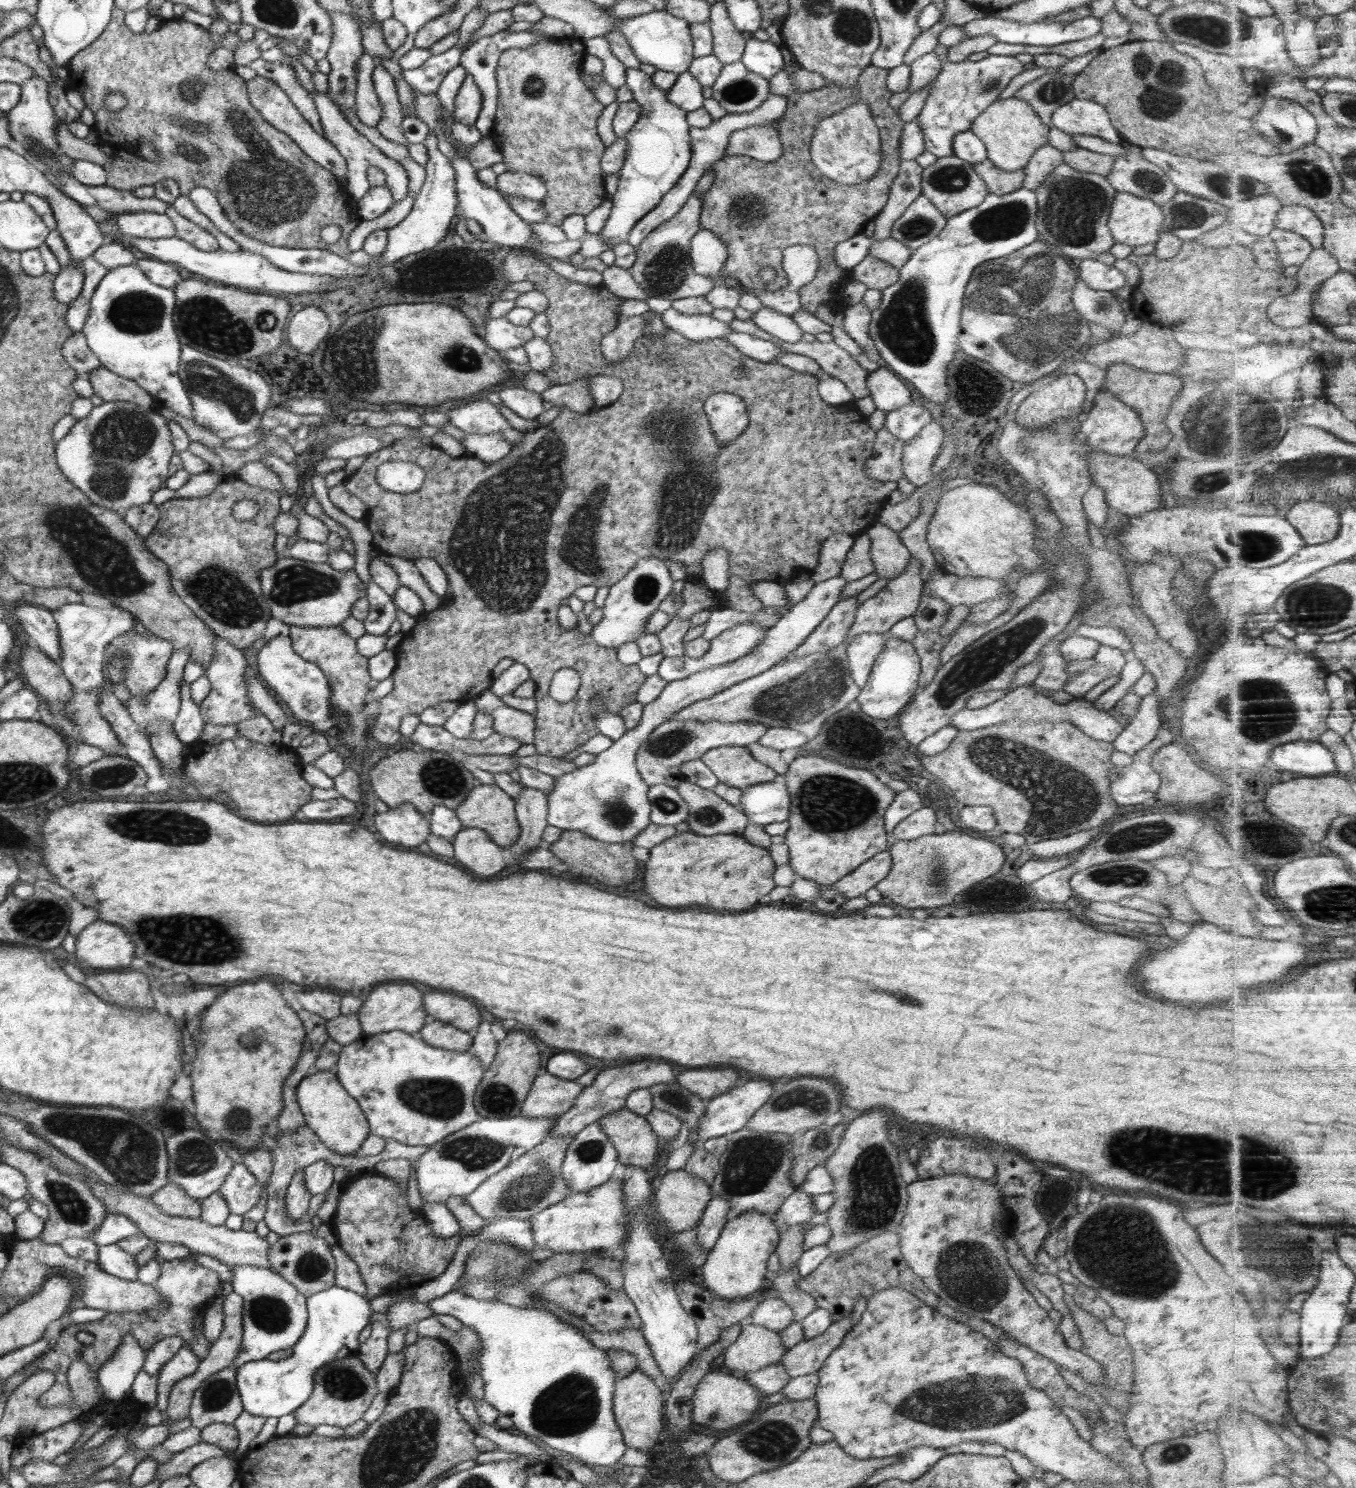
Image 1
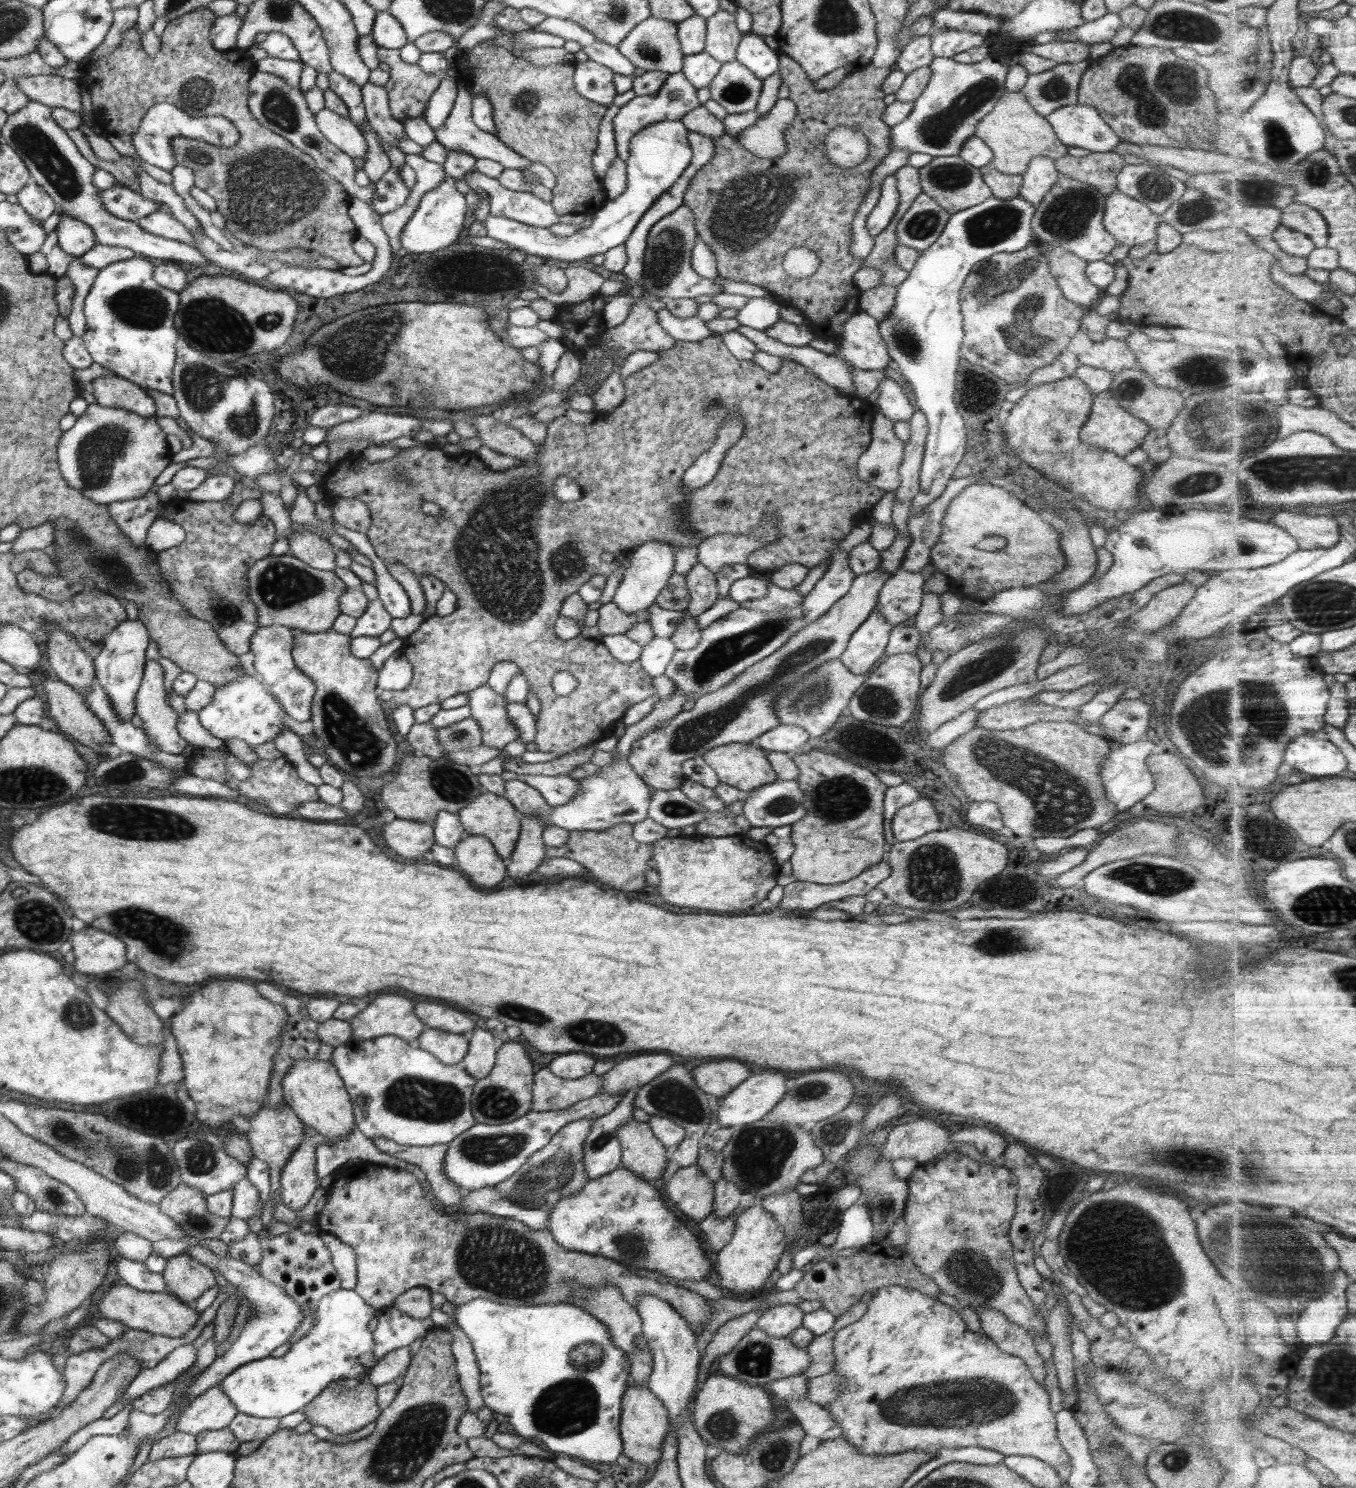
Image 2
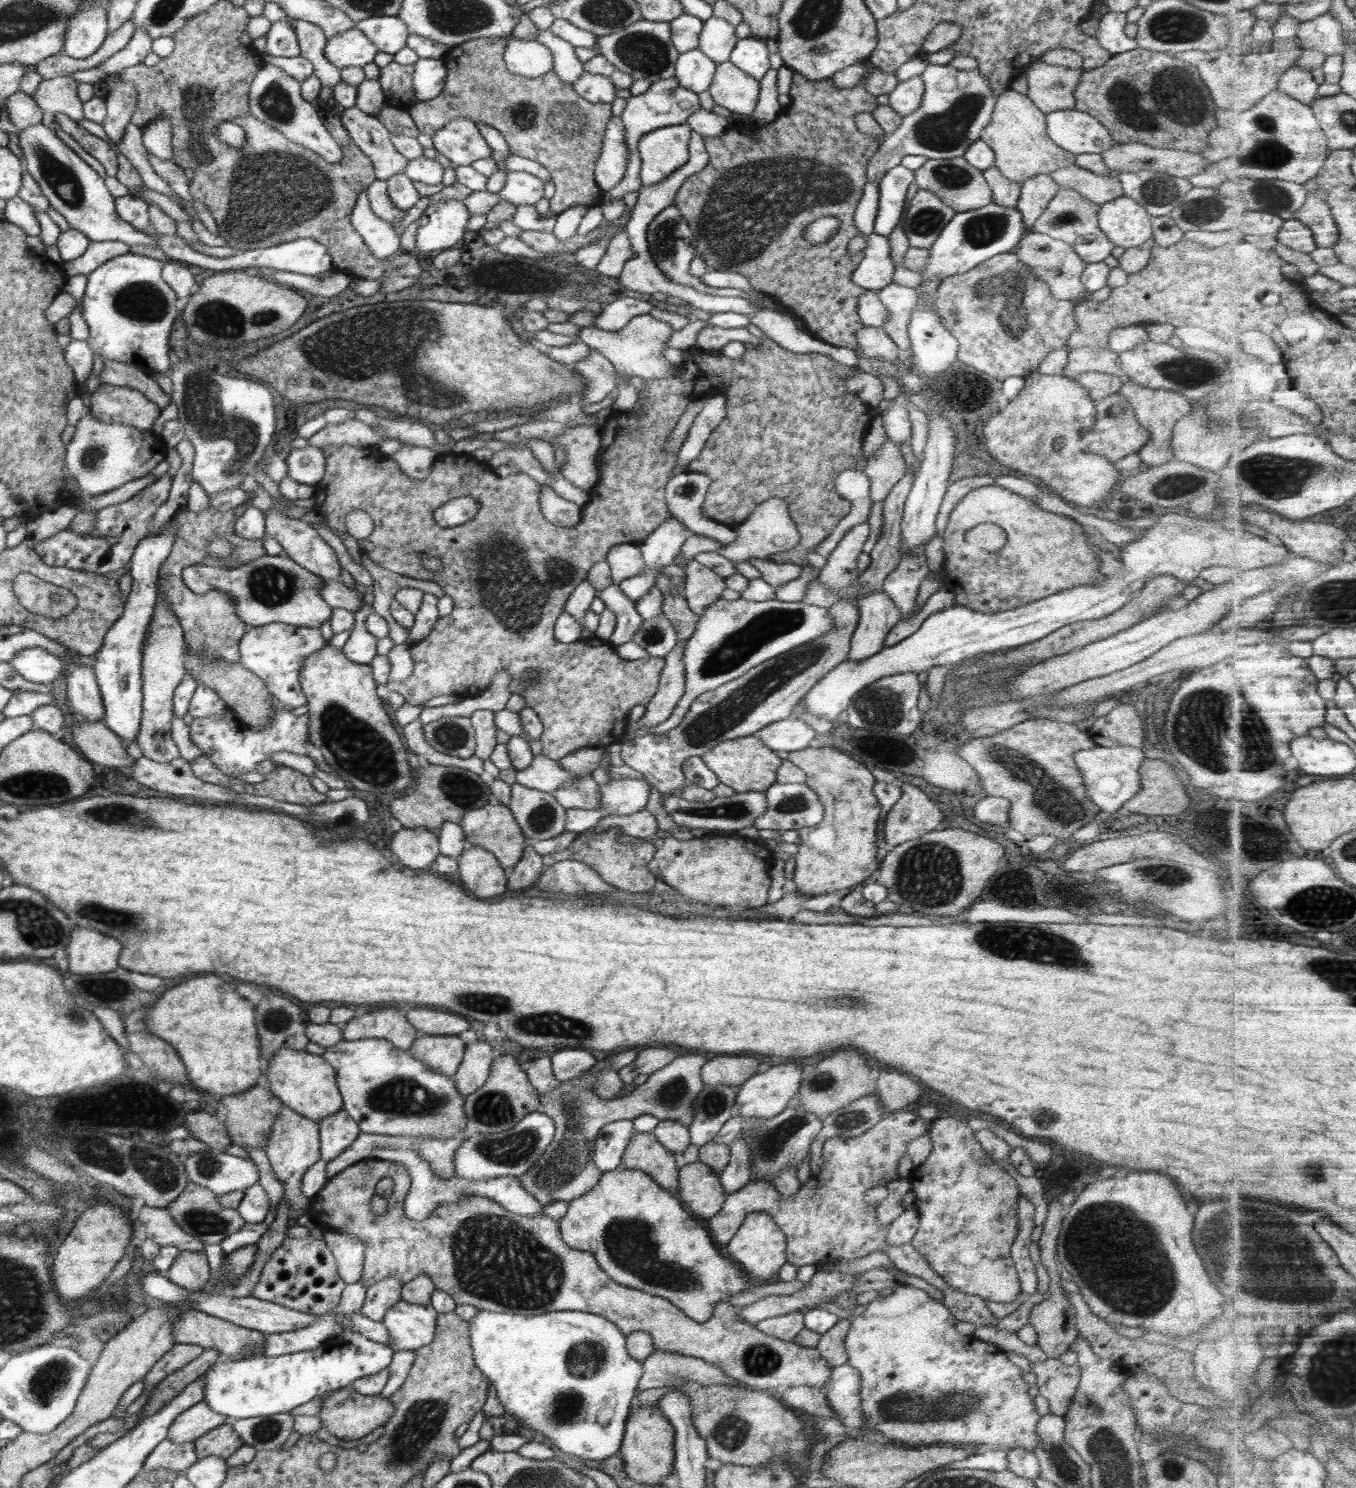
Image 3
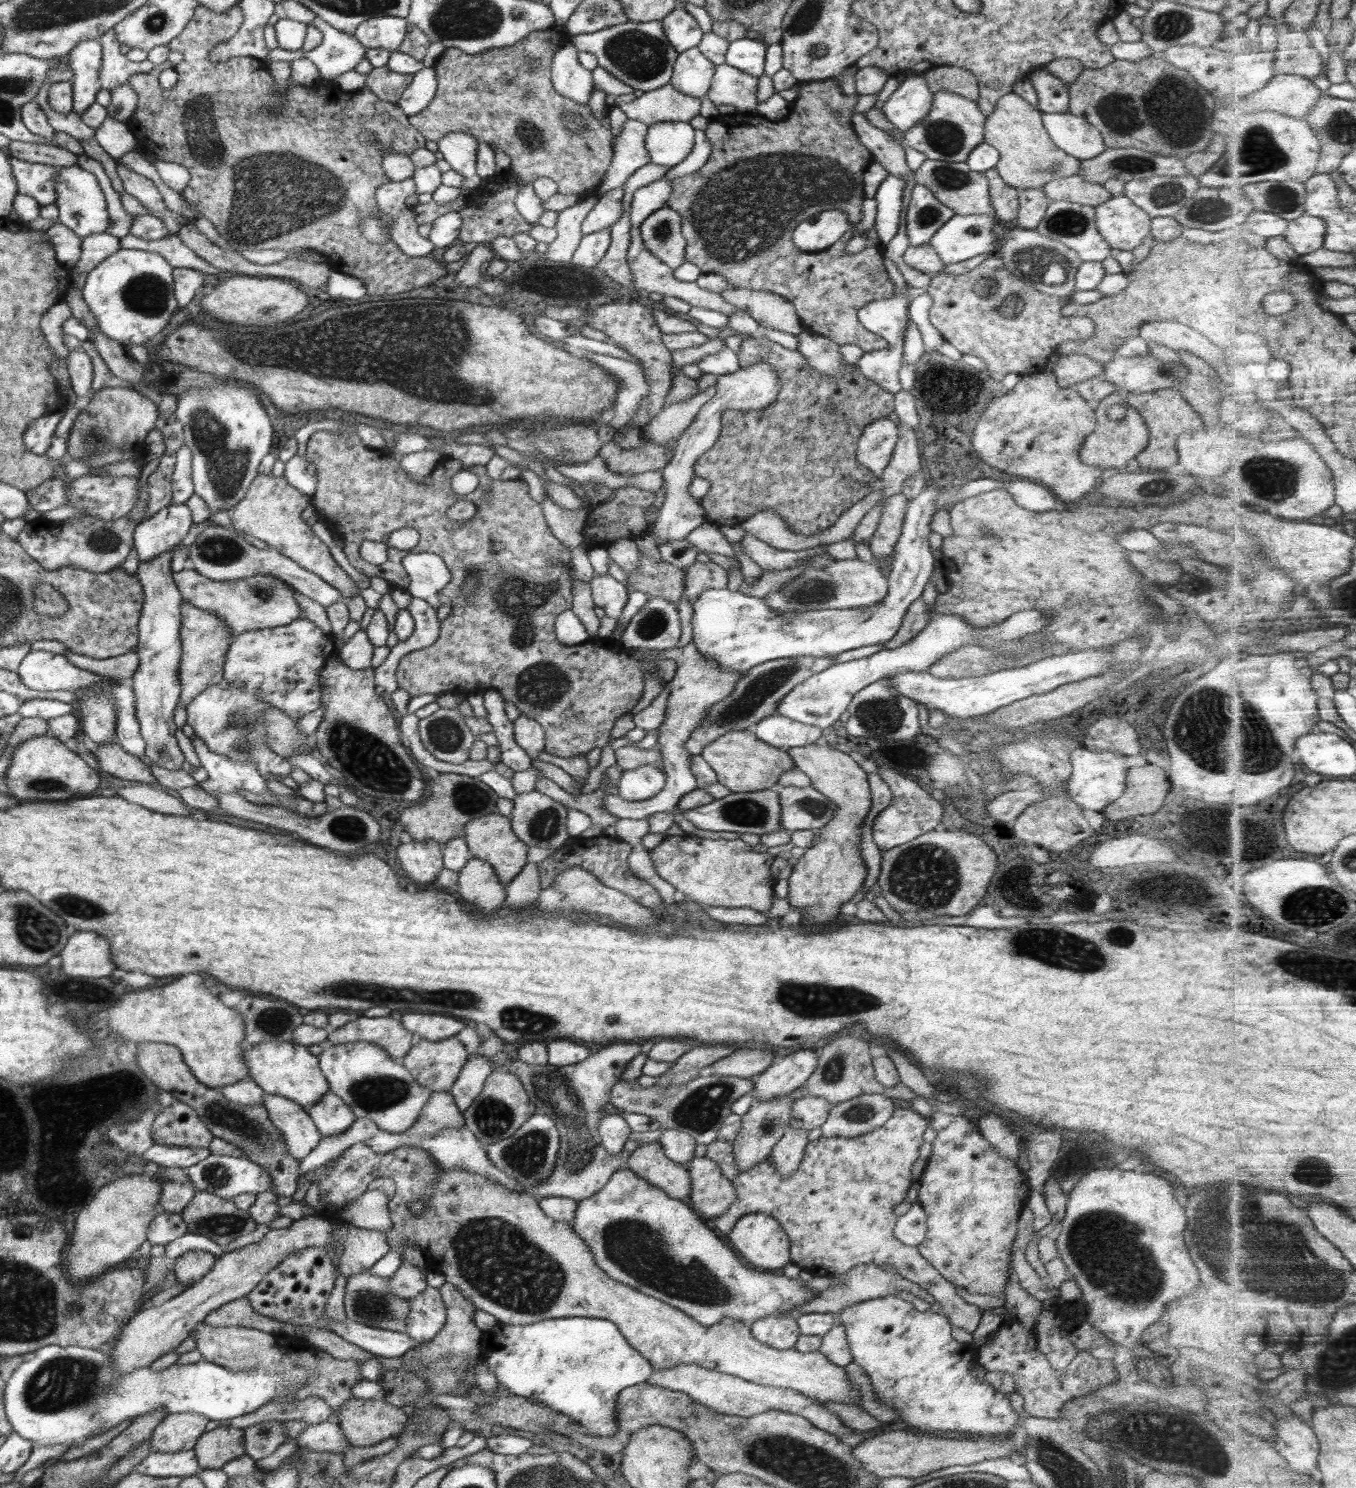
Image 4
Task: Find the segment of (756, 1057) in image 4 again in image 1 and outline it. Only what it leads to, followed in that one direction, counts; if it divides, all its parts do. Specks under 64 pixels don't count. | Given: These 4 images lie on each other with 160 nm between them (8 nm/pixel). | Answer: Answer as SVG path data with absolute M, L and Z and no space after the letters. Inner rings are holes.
M688 1070L680 1074L676 1081L683 1089L703 1099L711 1099L731 1091L738 1074L734 1070Z

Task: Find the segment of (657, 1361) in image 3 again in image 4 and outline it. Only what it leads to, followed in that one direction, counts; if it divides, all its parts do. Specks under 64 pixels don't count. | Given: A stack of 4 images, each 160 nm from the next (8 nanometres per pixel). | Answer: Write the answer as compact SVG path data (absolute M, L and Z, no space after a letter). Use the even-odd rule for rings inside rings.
M682 1364L664 1371L653 1371L652 1376L650 1376L647 1382L664 1389L688 1394L692 1400L721 1414L752 1417L753 1415L764 1413L766 1410L782 1410L806 1418L814 1427L828 1431L838 1438L846 1438L856 1433L846 1428L840 1422L840 1418L836 1418L836 1414L830 1414L824 1405L817 1401L812 1401L811 1398L799 1394L794 1390L761 1386L760 1384L747 1382L746 1380L742 1380L742 1378L737 1378L730 1374L702 1368L696 1364Z

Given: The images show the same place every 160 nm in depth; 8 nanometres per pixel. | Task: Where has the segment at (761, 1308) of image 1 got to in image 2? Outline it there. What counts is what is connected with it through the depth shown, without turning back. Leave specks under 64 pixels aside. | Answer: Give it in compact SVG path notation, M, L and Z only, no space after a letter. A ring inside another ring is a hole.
M774 1305L761 1314L755 1326L774 1338L784 1338L788 1337L793 1330L803 1326L804 1315L798 1305Z

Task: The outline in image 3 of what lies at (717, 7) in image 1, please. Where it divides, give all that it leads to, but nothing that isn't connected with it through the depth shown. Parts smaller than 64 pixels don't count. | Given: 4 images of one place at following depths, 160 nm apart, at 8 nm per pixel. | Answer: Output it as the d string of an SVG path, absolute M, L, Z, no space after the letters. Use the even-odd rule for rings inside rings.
M712 15L703 21L698 49L718 65L729 61L738 39L734 26Z

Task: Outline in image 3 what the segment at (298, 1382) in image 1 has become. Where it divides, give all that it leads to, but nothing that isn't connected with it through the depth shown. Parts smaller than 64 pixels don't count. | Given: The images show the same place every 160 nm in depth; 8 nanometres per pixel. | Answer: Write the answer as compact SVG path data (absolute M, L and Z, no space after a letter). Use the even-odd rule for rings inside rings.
M351 1326L342 1328L341 1335L306 1352L282 1354L274 1358L262 1354L236 1362L221 1356L205 1372L208 1380L203 1401L213 1412L234 1420L284 1414L316 1396L347 1388L354 1380L376 1374L390 1365L393 1355L390 1347L366 1338Z

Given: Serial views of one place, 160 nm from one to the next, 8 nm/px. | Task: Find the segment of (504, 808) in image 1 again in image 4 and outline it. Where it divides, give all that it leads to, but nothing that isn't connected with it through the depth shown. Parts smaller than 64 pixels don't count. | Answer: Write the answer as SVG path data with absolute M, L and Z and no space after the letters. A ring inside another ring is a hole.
M500 813L484 814L480 818L473 818L465 824L464 838L471 856L485 860L496 872L498 881L506 886L520 874L527 863L529 846L522 842L511 829L509 817Z

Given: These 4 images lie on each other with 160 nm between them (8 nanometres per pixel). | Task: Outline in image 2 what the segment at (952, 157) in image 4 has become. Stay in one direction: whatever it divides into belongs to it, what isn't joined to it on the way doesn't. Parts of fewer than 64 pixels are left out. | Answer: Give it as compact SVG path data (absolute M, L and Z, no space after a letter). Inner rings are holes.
M1007 57L991 58L964 64L953 58L935 58L929 67L932 76L914 101L912 112L891 127L891 148L928 154L932 157L956 156L962 145L976 132L976 125L1006 92Z

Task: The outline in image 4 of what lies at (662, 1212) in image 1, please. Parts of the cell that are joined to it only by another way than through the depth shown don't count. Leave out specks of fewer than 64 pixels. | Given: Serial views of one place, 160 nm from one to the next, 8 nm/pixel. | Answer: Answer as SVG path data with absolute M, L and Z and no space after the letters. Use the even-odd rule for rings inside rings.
M694 1157L686 1164L691 1178L689 1205L704 1219L724 1214L736 1200L733 1182L728 1180L716 1162Z

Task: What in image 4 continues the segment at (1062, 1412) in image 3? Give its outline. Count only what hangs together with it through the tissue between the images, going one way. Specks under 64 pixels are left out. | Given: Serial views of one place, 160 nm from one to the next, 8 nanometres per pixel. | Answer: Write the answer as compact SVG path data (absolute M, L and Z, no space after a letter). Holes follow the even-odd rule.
M1007 1315L997 1330L989 1333L978 1352L978 1364L988 1372L1010 1374L1016 1381L1016 1391L1024 1398L1024 1410L1030 1417L1057 1419L1068 1400L1090 1395L1096 1389L1112 1385L1119 1376L1113 1360L1098 1360L1090 1352L1079 1350L1064 1373L1052 1369L1046 1355L1037 1350L1034 1330Z

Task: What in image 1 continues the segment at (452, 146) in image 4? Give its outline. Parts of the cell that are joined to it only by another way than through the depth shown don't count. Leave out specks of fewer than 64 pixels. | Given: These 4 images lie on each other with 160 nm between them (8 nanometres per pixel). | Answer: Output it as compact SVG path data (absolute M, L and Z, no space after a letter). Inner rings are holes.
M468 74L462 81L460 90L458 90L454 101L454 122L475 126L482 105L482 93L478 85L474 82L474 79Z

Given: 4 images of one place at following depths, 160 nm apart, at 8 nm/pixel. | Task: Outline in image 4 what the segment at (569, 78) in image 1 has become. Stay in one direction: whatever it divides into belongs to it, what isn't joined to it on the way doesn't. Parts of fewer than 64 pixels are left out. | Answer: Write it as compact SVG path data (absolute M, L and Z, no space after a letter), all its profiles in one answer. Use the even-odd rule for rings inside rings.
M552 26L546 30L533 30L516 45L502 49L486 50L478 55L468 55L462 50L448 48L433 64L437 76L437 91L430 104L418 114L408 117L412 126L425 140L439 142L449 132L471 134L480 141L497 146L509 157L510 168L503 172L496 192L492 194L478 191L468 197L468 202L459 210L462 226L458 240L463 243L478 242L490 244L497 236L526 234L532 224L522 218L515 205L516 193L523 184L534 182L539 176L547 176L557 182L558 194L562 195L599 195L601 179L610 166L613 157L613 136L611 126L604 113L596 117L588 104L574 102L556 92L551 81L552 59L557 48L569 40L564 31Z

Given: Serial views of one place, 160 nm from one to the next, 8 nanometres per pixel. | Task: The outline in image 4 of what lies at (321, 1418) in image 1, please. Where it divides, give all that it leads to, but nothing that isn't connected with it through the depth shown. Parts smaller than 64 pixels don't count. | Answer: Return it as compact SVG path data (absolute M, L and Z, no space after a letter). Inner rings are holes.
M352 1398L340 1410L337 1425L352 1446L372 1446L400 1434L406 1418L401 1408L382 1398Z

